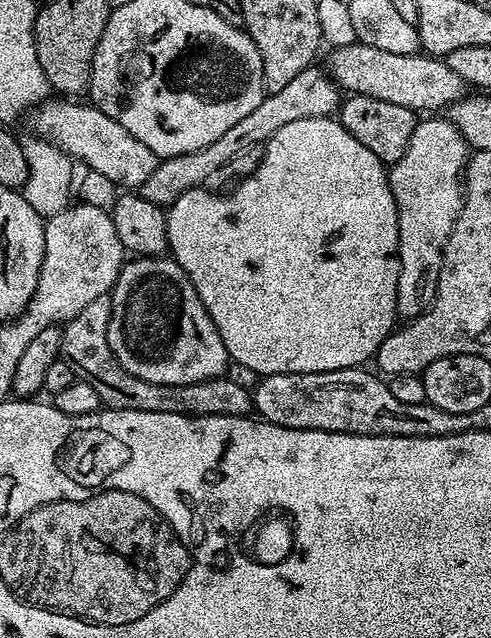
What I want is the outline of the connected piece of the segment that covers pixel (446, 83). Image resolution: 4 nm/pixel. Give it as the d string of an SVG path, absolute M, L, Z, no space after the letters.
M357 41L345 47L337 47L331 54L326 70L344 93L378 97L378 101L406 105L406 109L417 113L443 112L466 94L466 84L462 77L458 77L458 73L450 70L448 62L427 53L385 53L382 49L374 49L374 45Z

